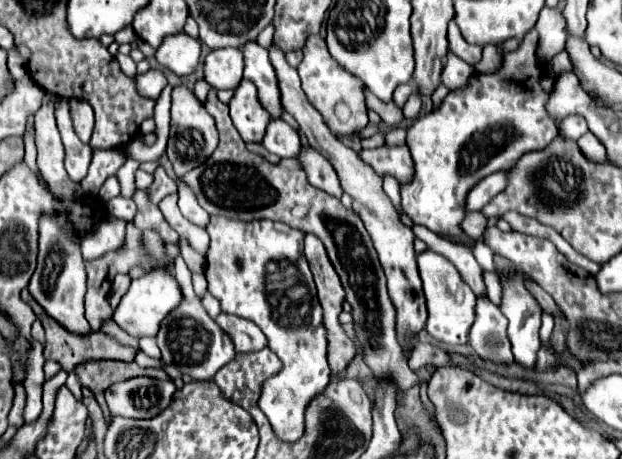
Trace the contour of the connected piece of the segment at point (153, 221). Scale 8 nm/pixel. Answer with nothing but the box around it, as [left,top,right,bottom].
[133,189,180,248]

